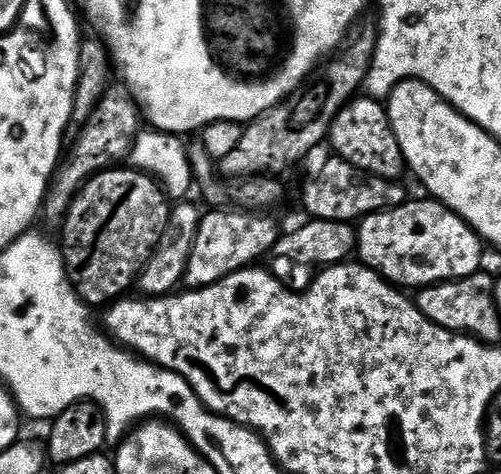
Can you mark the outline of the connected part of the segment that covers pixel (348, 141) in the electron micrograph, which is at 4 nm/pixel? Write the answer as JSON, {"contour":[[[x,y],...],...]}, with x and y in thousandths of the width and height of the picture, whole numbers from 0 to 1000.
{"contour":[[[719,200],[689,222],[663,259],[661,306],[661,321],[669,329],[723,361],[768,373],[780,382],[808,371],[806,329],[794,310],[794,293],[782,274],[772,228],[752,207]]]}

